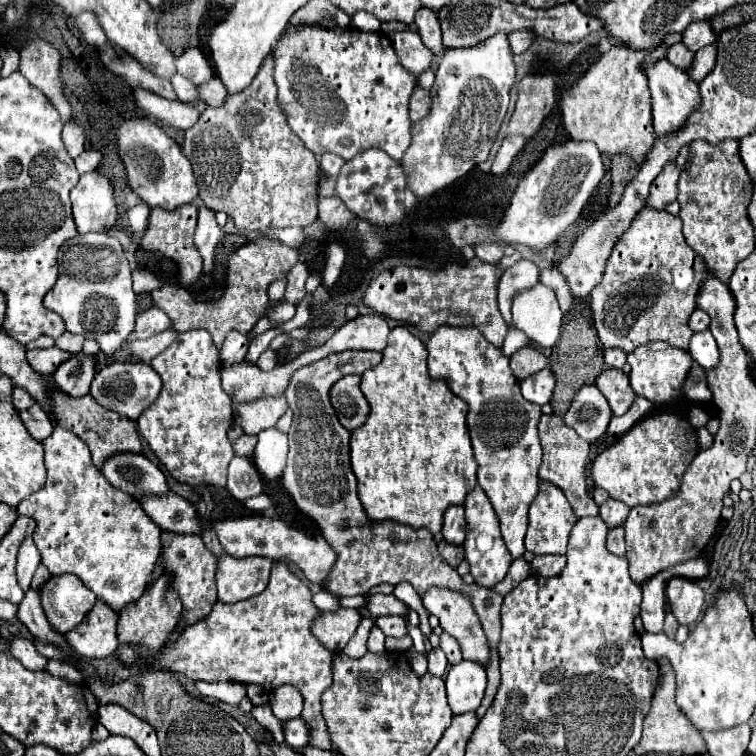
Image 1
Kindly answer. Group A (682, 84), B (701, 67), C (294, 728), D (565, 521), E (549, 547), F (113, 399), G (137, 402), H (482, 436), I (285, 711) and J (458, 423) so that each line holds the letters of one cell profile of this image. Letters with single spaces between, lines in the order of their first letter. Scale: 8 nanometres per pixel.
A
B
C
D E
F G
H
I
J

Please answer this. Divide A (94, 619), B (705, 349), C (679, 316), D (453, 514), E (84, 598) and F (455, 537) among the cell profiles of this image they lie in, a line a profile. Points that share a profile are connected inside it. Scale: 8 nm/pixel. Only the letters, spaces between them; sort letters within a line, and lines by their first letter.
A
B
C
D F
E

